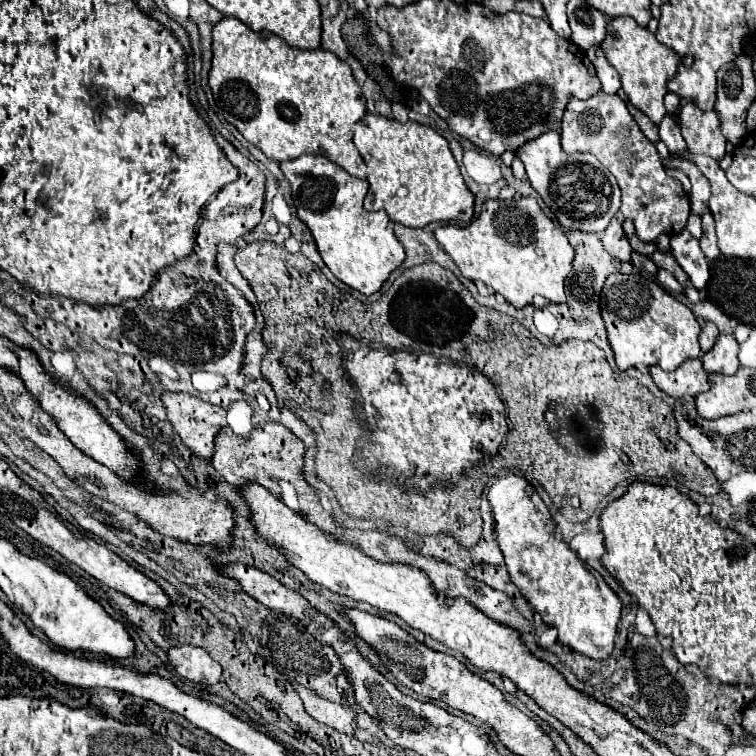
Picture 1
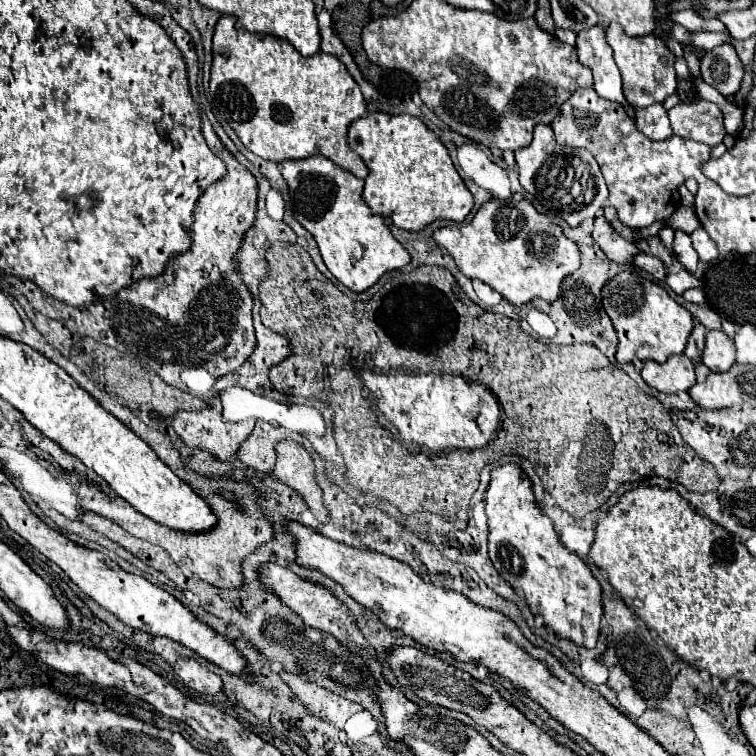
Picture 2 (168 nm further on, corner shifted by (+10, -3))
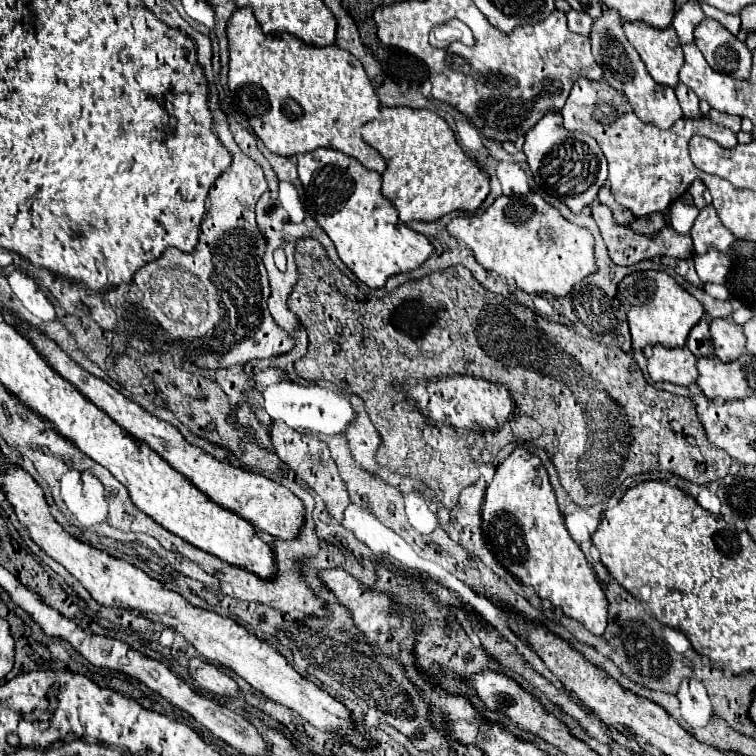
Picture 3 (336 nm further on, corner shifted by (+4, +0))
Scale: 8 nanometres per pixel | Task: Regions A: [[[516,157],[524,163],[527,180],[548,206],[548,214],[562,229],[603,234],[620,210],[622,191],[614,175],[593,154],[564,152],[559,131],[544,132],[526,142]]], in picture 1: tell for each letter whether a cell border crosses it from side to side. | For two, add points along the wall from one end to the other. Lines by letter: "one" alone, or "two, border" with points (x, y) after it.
A: one

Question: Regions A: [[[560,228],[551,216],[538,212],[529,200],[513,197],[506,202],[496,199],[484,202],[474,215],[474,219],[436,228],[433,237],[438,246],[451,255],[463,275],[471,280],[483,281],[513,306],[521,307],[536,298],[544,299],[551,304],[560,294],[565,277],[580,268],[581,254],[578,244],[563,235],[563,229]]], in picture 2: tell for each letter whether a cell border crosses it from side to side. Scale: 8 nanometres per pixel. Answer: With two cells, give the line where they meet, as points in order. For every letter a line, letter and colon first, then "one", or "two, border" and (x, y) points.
A: one

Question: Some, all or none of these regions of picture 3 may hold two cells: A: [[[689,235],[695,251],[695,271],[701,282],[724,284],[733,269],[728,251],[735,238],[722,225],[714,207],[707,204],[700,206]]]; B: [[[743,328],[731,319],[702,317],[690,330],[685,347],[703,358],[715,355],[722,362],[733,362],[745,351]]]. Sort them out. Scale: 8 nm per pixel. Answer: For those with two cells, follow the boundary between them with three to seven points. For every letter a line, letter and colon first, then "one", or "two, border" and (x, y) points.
A: two, border (727, 252), (711, 248), (705, 253), (695, 254)
B: two, border (710, 320), (708, 324), (714, 354)

